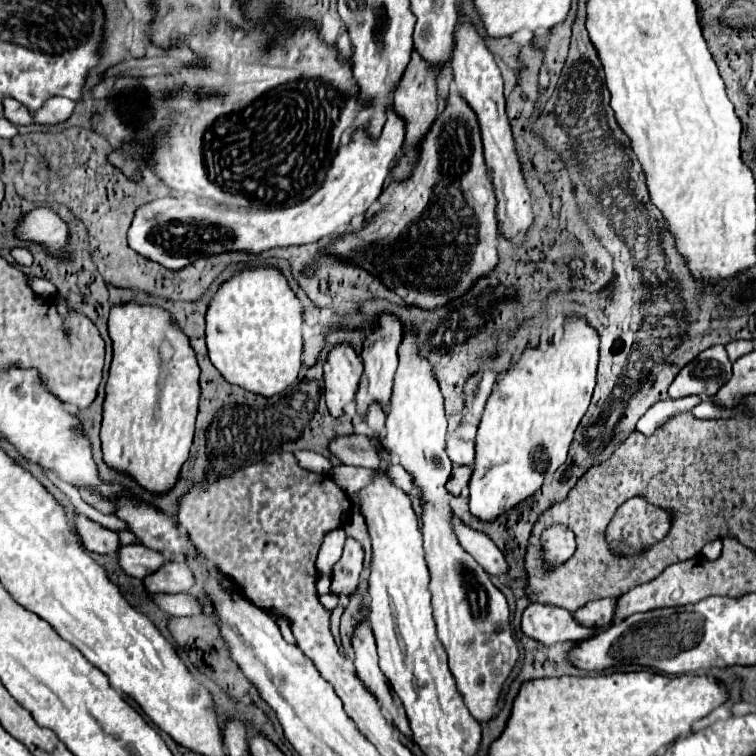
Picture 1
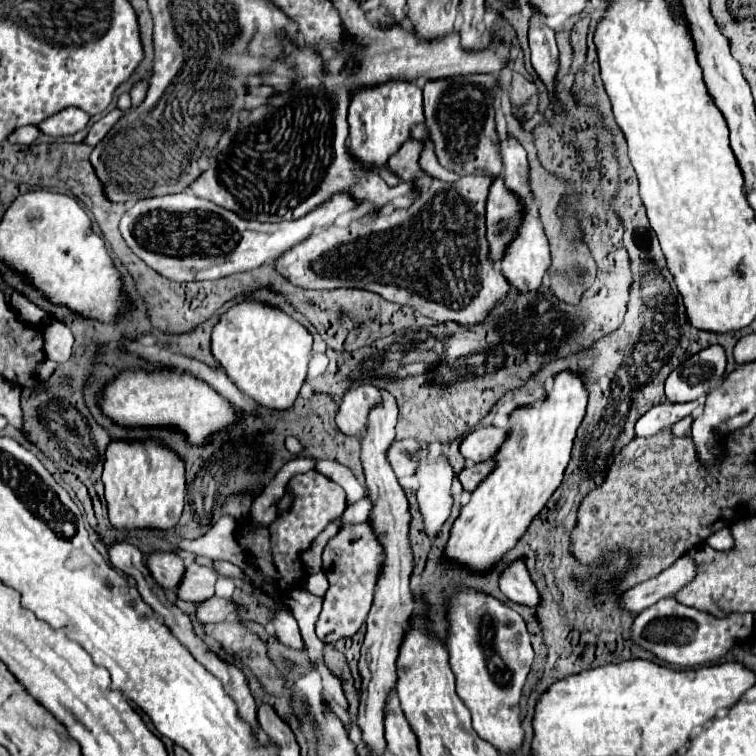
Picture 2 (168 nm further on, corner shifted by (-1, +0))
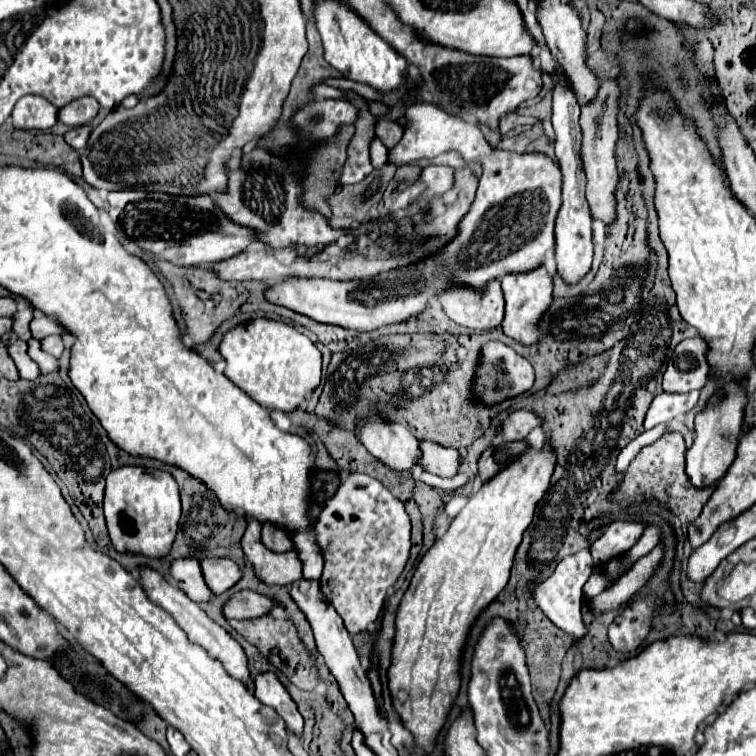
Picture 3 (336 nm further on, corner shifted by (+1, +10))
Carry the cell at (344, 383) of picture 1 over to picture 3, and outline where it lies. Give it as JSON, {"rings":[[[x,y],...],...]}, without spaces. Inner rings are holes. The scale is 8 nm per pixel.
{"rings":[[[375,415],[375,421],[365,419],[363,423],[359,423],[357,431],[359,431],[359,441],[367,447],[367,451],[379,461],[383,461],[389,469],[401,473],[401,471],[413,471],[419,465],[419,453],[421,453],[419,441],[403,425],[379,421],[379,417]]]}

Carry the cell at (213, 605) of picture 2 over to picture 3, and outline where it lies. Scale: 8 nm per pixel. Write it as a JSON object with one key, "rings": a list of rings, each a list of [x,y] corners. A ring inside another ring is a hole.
{"rings":[[[239,591],[225,605],[223,613],[227,619],[257,619],[269,615],[277,607],[279,607],[277,599],[265,597],[257,591]]]}

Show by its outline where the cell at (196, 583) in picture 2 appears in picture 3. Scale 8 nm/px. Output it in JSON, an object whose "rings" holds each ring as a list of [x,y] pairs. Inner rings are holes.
{"rings":[[[203,559],[201,569],[209,589],[215,595],[229,591],[241,579],[241,569],[231,559]]]}

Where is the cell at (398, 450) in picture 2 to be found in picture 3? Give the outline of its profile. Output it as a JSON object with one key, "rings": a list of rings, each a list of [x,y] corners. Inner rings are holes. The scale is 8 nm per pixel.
{"rings":[[[421,441],[419,445],[423,449],[423,455],[421,455],[419,463],[425,471],[429,471],[433,475],[439,475],[439,477],[455,477],[457,475],[459,461],[461,461],[459,451],[435,445],[431,441]]]}

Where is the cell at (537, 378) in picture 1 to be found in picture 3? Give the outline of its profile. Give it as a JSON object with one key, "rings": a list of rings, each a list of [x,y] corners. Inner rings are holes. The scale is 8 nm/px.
{"rings":[[[529,447],[515,463],[473,493],[447,533],[417,565],[395,619],[391,665],[387,671],[393,709],[413,735],[415,747],[431,753],[461,687],[463,653],[477,617],[509,581],[515,551],[535,507],[549,489],[555,467],[551,449]]]}

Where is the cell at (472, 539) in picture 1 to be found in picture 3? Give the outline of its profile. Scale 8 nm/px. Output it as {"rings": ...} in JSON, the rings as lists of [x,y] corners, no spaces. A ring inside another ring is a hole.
{"rings":[[[581,549],[579,553],[573,553],[569,557],[565,557],[555,573],[543,581],[543,583],[533,583],[533,585],[527,585],[529,593],[533,595],[533,599],[537,601],[537,605],[543,609],[543,613],[561,629],[565,631],[567,635],[571,635],[575,641],[583,639],[587,635],[587,627],[583,623],[583,617],[581,617],[581,607],[583,607],[583,585],[585,581],[589,579],[593,571],[593,559],[591,559],[591,553],[589,549]]]}

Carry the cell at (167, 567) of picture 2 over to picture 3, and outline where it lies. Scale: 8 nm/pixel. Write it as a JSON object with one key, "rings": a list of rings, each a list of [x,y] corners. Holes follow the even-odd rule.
{"rings":[[[177,559],[171,565],[171,579],[177,583],[181,591],[187,593],[189,599],[203,605],[213,599],[211,589],[207,589],[207,583],[203,581],[201,565],[197,559]]]}

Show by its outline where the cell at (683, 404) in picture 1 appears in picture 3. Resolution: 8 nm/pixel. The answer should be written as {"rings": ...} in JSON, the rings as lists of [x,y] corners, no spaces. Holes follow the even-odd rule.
{"rings":[[[691,391],[687,395],[673,395],[673,393],[657,395],[647,411],[645,429],[653,429],[659,423],[667,423],[677,415],[691,411],[697,405],[697,399],[699,399],[699,391]]]}

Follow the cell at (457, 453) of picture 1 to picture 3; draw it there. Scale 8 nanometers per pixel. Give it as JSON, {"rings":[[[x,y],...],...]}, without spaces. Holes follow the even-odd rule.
{"rings":[[[519,409],[505,419],[499,435],[503,435],[507,441],[521,441],[529,435],[531,429],[539,425],[543,425],[543,417],[539,413],[529,409]]]}

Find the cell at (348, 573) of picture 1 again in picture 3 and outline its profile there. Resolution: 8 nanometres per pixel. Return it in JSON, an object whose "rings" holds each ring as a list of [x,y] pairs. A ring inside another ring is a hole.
{"rings":[[[351,473],[347,479],[341,481],[339,489],[331,499],[327,499],[323,511],[319,513],[317,521],[317,535],[319,545],[325,551],[325,569],[321,575],[321,591],[327,597],[327,601],[337,609],[341,619],[345,621],[345,629],[351,635],[357,635],[371,627],[371,623],[377,621],[381,607],[391,593],[395,581],[399,579],[401,571],[405,569],[405,563],[409,559],[409,517],[405,513],[405,505],[393,497],[377,479],[365,475],[365,473]]]}

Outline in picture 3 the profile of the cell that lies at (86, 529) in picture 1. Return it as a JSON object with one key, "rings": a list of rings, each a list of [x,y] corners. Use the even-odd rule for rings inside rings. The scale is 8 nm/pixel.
{"rings":[[[141,569],[141,571],[139,571],[139,577],[141,577],[141,581],[143,581],[143,589],[145,589],[147,597],[149,597],[155,605],[163,607],[163,609],[177,621],[177,625],[187,633],[187,637],[189,637],[193,643],[201,645],[211,657],[217,657],[217,659],[223,663],[225,671],[227,671],[231,677],[235,677],[235,679],[247,683],[247,679],[249,679],[249,669],[247,669],[245,651],[241,649],[241,645],[239,645],[221,625],[217,625],[213,619],[207,617],[207,613],[201,609],[199,603],[191,601],[183,591],[179,591],[177,587],[173,587],[173,583],[171,583],[169,579],[161,577],[161,575],[159,575],[157,571],[153,571],[153,569]]]}

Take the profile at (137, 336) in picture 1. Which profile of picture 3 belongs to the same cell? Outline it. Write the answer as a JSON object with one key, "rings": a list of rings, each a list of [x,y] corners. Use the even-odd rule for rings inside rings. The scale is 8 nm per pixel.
{"rings":[[[127,465],[113,471],[107,477],[105,519],[115,551],[139,553],[151,559],[161,559],[169,555],[179,529],[179,517],[181,517],[179,489],[169,473],[157,471],[155,477],[153,473],[147,473],[141,467]]]}

